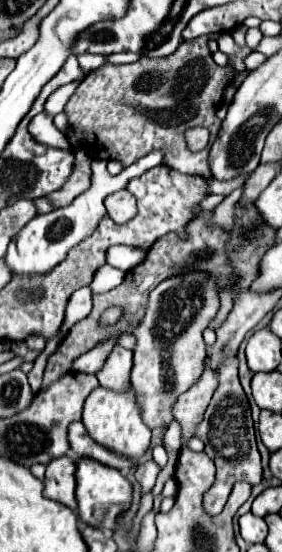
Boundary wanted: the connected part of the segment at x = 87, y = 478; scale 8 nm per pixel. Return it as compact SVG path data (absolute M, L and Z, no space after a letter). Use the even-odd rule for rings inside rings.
M91 458L77 460L77 502L79 516L83 522L93 526L115 526L115 522L91 522L91 514L95 518L105 516L105 508L117 504L129 508L133 488L127 478L109 466L103 466Z

